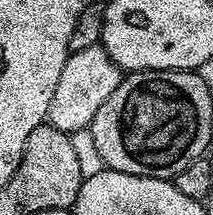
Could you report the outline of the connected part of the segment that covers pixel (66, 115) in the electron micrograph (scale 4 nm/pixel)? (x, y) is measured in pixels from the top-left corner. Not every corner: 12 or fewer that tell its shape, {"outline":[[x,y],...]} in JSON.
{"outline":[[100,45],[70,51],[49,126],[85,131],[124,72]]}

